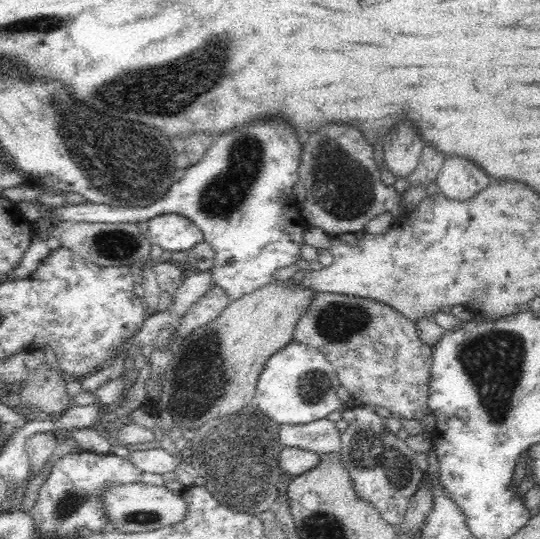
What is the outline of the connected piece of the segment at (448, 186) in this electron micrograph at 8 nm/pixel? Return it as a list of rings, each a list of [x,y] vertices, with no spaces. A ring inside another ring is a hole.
[[[446,159],[437,175],[438,192],[448,199],[468,201],[488,183],[494,183],[476,163],[468,159]]]

